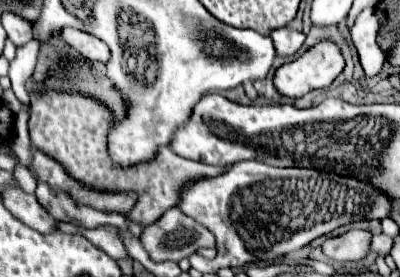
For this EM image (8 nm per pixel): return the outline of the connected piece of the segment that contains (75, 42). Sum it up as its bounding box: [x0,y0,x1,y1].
[62,28,108,64]

